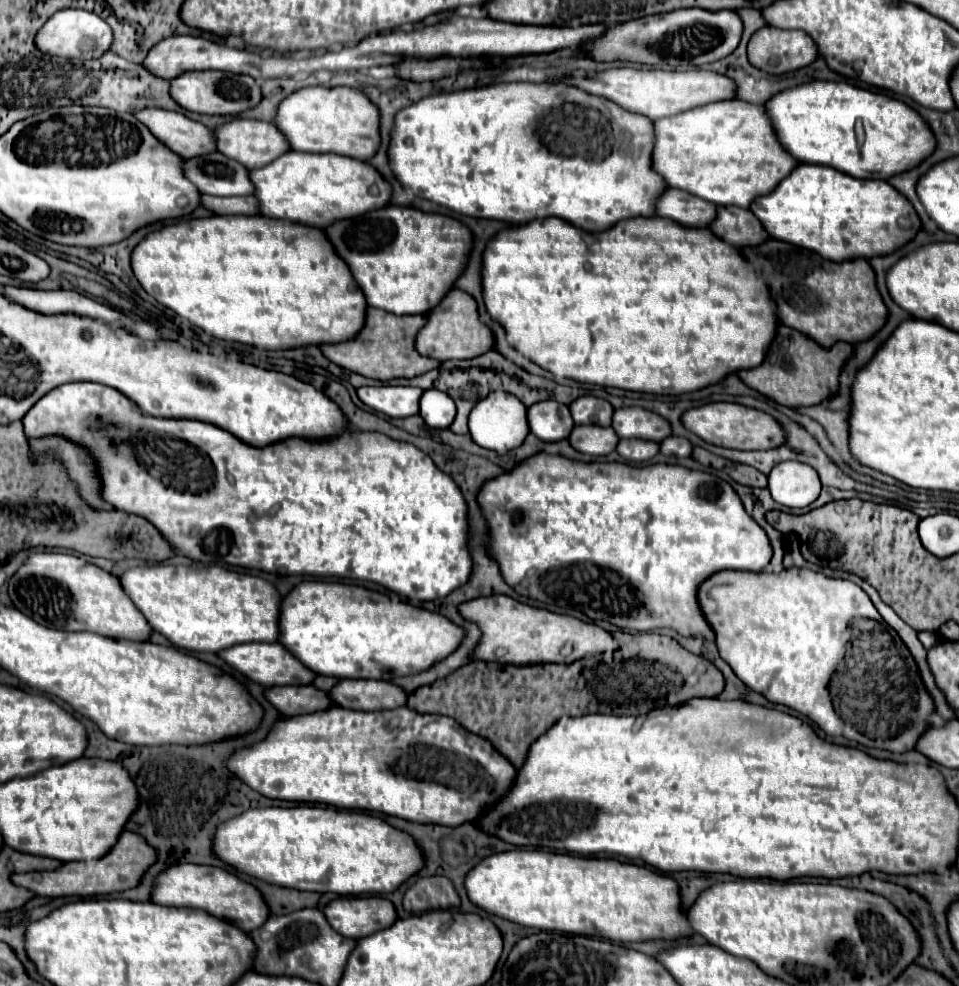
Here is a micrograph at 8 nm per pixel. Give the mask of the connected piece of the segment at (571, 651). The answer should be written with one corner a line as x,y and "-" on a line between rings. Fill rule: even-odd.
487,596
475,598
459,606
459,612
479,624
483,630
483,640
475,648
473,660
483,662
499,662
499,664
515,664
529,666
541,662
553,664
571,664
589,654
617,650
621,644
613,638
611,632
603,630
593,622
583,622
573,616
553,614
549,610
527,606
511,596

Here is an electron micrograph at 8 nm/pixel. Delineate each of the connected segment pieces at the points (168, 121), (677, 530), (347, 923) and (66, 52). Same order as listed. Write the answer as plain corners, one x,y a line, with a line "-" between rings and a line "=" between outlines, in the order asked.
139,110
133,112
135,118
145,122
153,134
165,142
179,156
195,158
203,154
217,152
217,142
213,130
203,126
201,122
189,120
179,112
169,110
=
543,450
523,462
519,462
511,472
499,474
491,480
487,480
477,494
477,504
481,508
481,514
485,516
489,540
487,540
487,554
499,564
503,580
521,596
555,604
555,606
569,606
577,608
583,614
587,614
591,620
609,620
615,626
621,628
635,628
639,632
649,632
653,628
673,628
683,636
705,636
709,640
715,640
713,630
705,622
701,608
697,606
697,586
709,574
717,570
751,570
761,572
771,556
771,544
763,528
745,512
737,492
731,488
729,482
701,470
689,470
685,466
673,466
673,464
653,464
645,468
635,468
621,462
577,462
561,456
553,450
=
381,896
337,898
325,908
325,916
339,934
353,940
385,930
397,920
395,906
=
75,8
57,12
53,18
49,18
43,24
43,30
39,30
39,34
35,36
35,46
43,54
61,56
61,58
77,58
77,60
99,58
103,52
109,50
111,42
113,42
113,32
105,20
101,20
93,12
75,10

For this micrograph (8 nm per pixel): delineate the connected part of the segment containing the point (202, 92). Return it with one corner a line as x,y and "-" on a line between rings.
187,72
179,78
171,80
171,94
173,98
191,112
209,114
209,116
237,116
245,110
255,108
261,102
261,86
251,76
229,74
229,72

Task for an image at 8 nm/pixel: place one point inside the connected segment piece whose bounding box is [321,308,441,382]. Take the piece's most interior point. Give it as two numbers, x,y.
385,349

